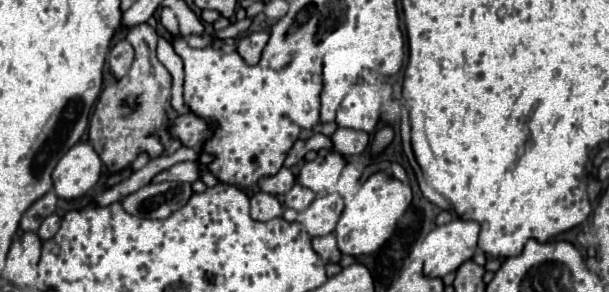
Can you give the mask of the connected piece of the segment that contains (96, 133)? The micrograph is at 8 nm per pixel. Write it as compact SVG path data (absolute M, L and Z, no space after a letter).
M140 24L132 28L126 38L128 40L118 40L108 54L112 74L116 78L120 76L122 78L102 90L88 126L88 140L110 174L124 172L142 152L146 152L150 158L158 158L166 152L156 134L156 128L160 124L166 100L170 96L172 76L164 68L164 64L156 58L156 40L158 40L156 30L150 28L148 24Z

